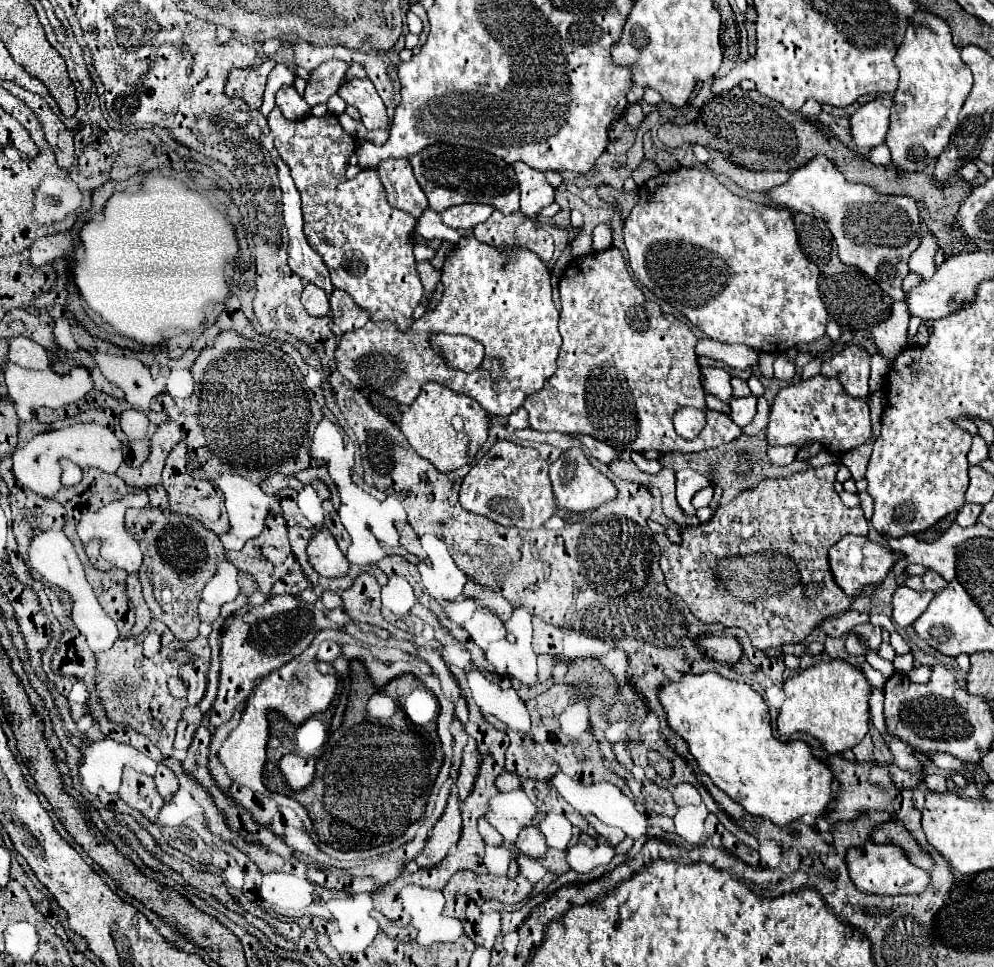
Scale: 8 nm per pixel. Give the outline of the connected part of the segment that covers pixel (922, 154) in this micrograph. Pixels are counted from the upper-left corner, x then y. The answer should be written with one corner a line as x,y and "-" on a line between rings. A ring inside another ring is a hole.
917,9
911,17
911,25
907,25
903,43
895,53
895,67
899,71
899,87
893,97
885,143
891,149
893,167
923,171
947,147
961,105
973,87
973,75
953,45
947,23
927,9

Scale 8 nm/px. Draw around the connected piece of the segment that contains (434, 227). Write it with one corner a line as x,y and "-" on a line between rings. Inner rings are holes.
427,209
419,221
417,221
417,231
423,239
441,239
441,241
449,241
449,243
457,243
461,239
461,233
457,229
451,229
443,223
441,215
435,213
433,209

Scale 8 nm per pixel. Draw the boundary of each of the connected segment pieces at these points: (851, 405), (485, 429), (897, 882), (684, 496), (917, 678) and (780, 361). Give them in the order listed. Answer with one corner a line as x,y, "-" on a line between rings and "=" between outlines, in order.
823,375
781,389
775,395
773,417
767,427
769,445
795,445
805,449
809,443
821,443
833,455
843,455
863,445
869,435
871,421
867,401
849,397
837,379
827,379
=
427,383
419,397
403,411
399,429
411,443
411,447
431,461
441,473
455,471
463,465
475,463
475,455
479,449
483,449
487,437
489,437
489,415
483,411
483,407
463,393
453,393
449,387
443,387
439,383
=
865,843
863,849
849,849
847,853
847,867
851,881
863,893
875,895
919,895
929,887
929,873
913,865
907,855
903,855
901,847
893,845
879,845
879,843
=
693,469
677,471
677,503
687,515
695,513
695,507
693,507
691,499
703,487
711,487
711,481
705,475
701,475
=
921,665
921,667
913,667
909,671
909,677
915,681
915,683
927,683
931,679
931,671
933,667
931,665
=
783,353
775,357
775,377
779,379
791,379
795,375
795,363

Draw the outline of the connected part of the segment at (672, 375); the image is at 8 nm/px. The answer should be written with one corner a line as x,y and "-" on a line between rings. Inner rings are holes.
609,247
601,253
571,261
559,281
559,295
563,305
559,321
563,347
559,351
557,371
545,381
543,389
531,395
523,405
529,411
529,423
535,431
591,435
617,451
655,449
659,453
697,453
739,439
741,427
727,417
717,419
715,411
705,403
700,382
701,367
695,355
695,333
677,317
663,313
657,303
645,301
645,295
627,271
621,249
-
681,407
695,407
707,415
707,425
695,439
683,439
675,433
673,415

